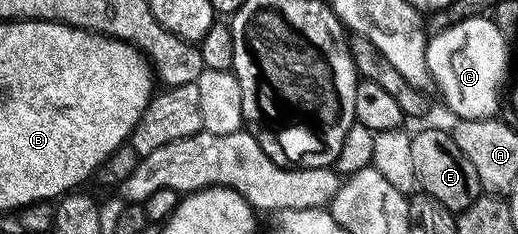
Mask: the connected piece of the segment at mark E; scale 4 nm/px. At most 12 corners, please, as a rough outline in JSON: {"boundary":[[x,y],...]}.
{"boundary":[[448,129],[410,144],[416,185],[460,212],[483,194]]}

